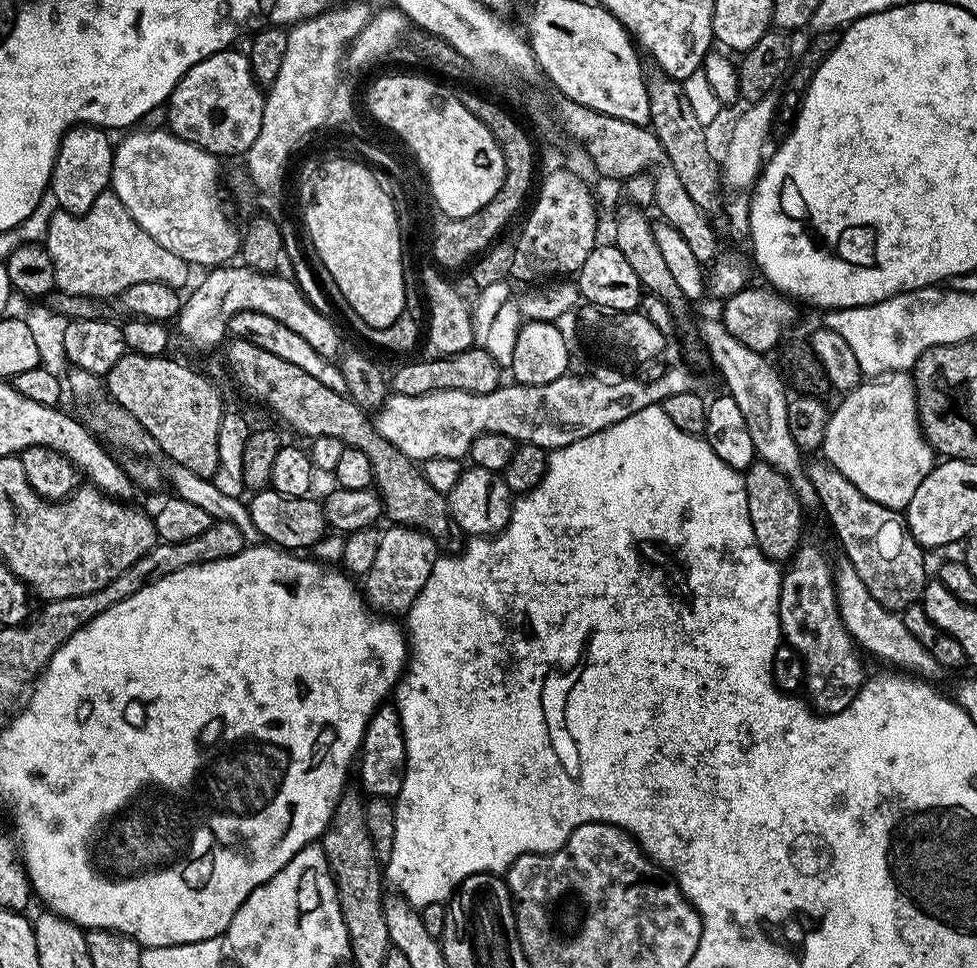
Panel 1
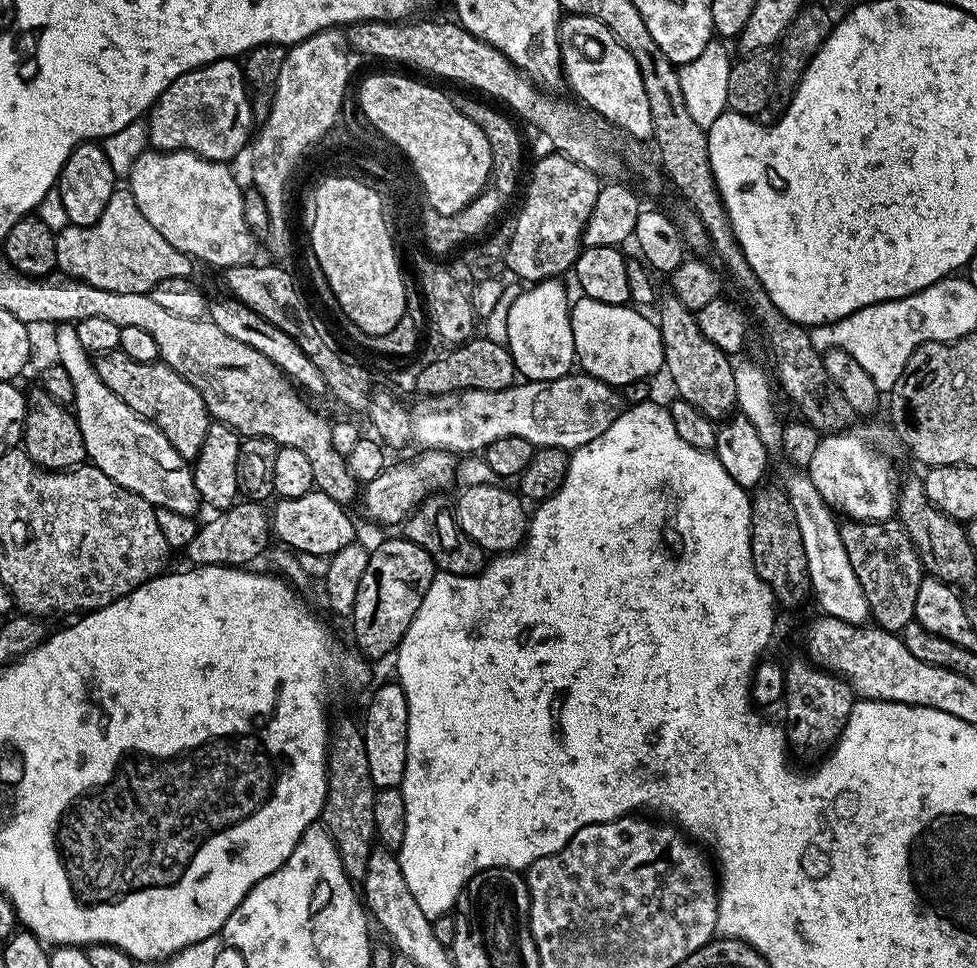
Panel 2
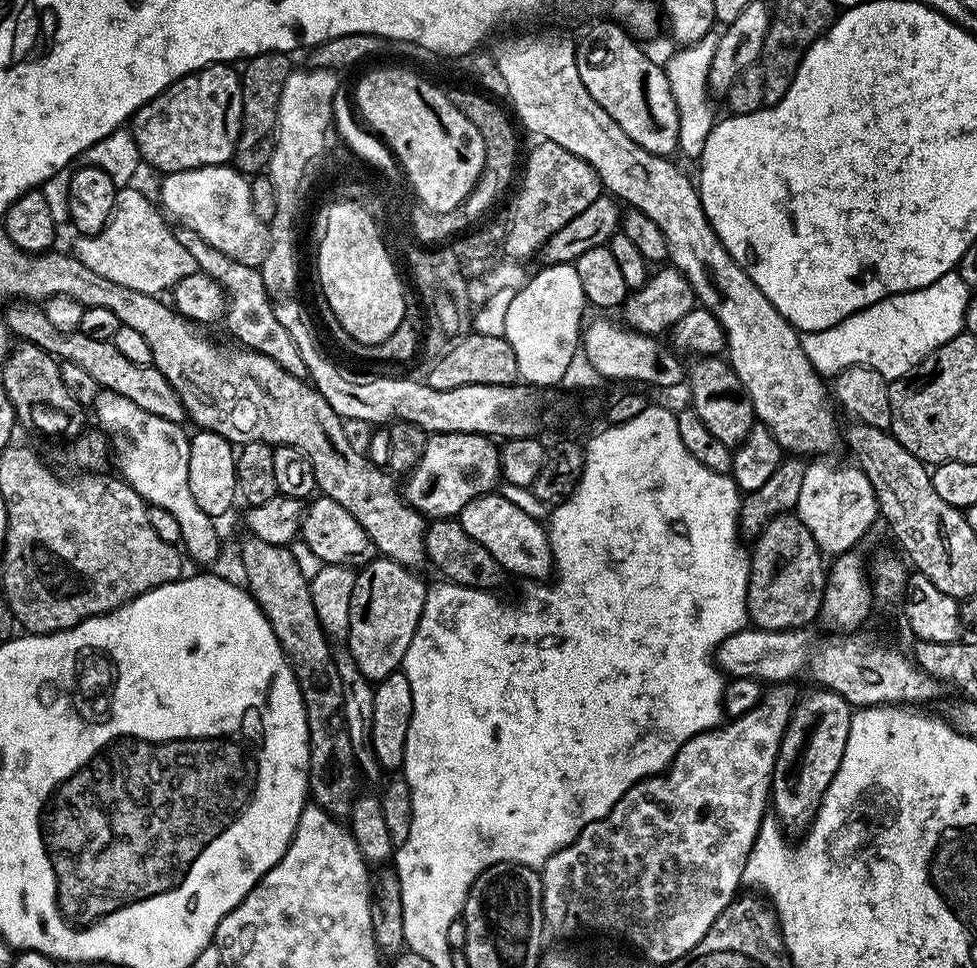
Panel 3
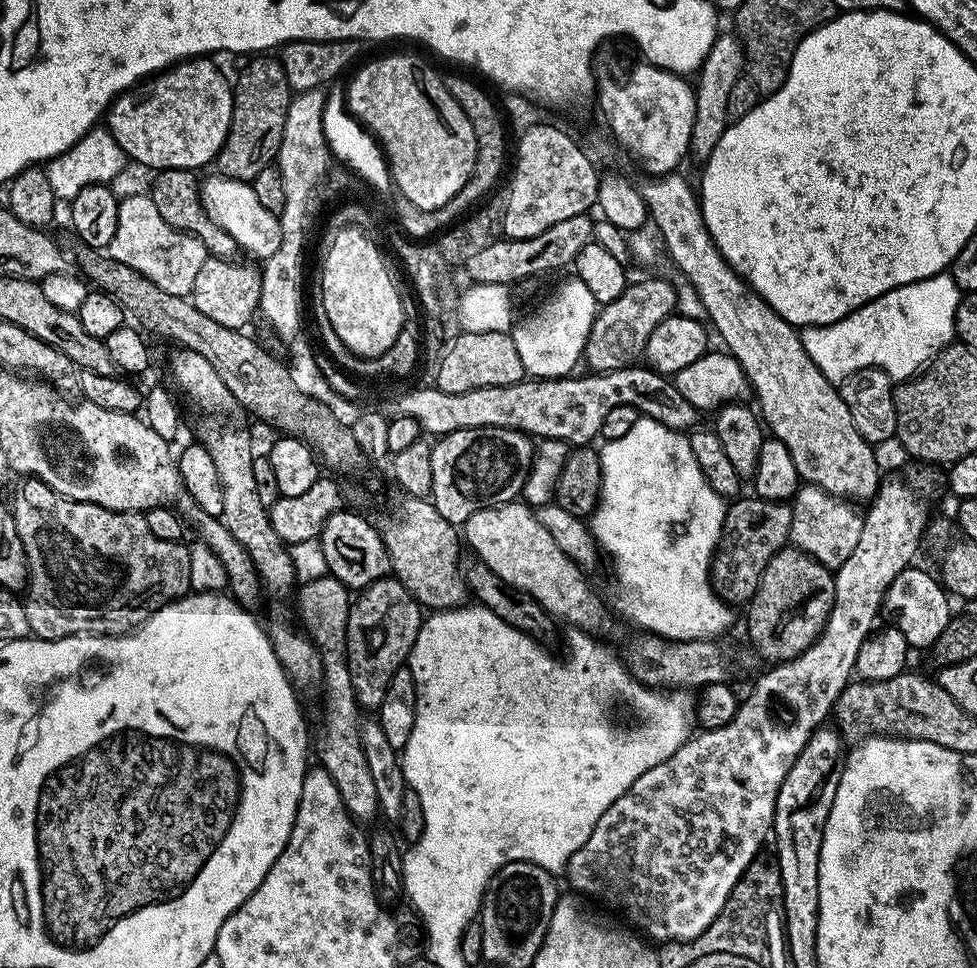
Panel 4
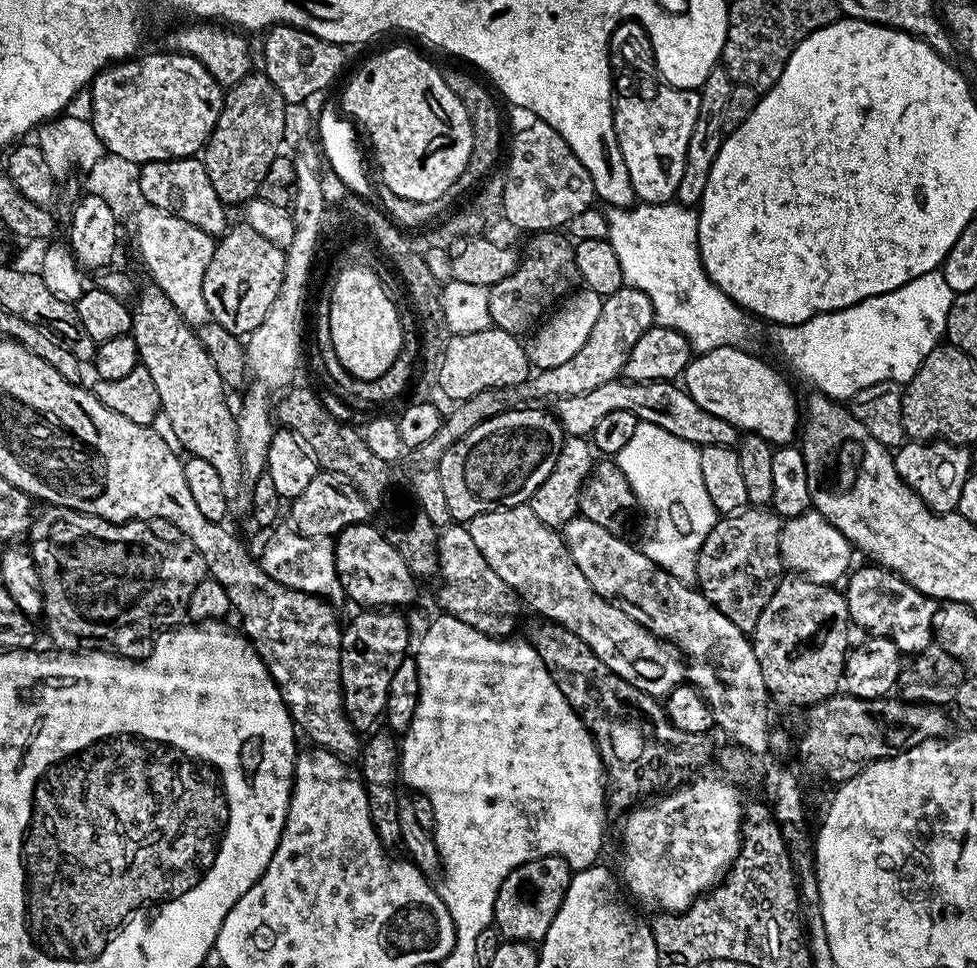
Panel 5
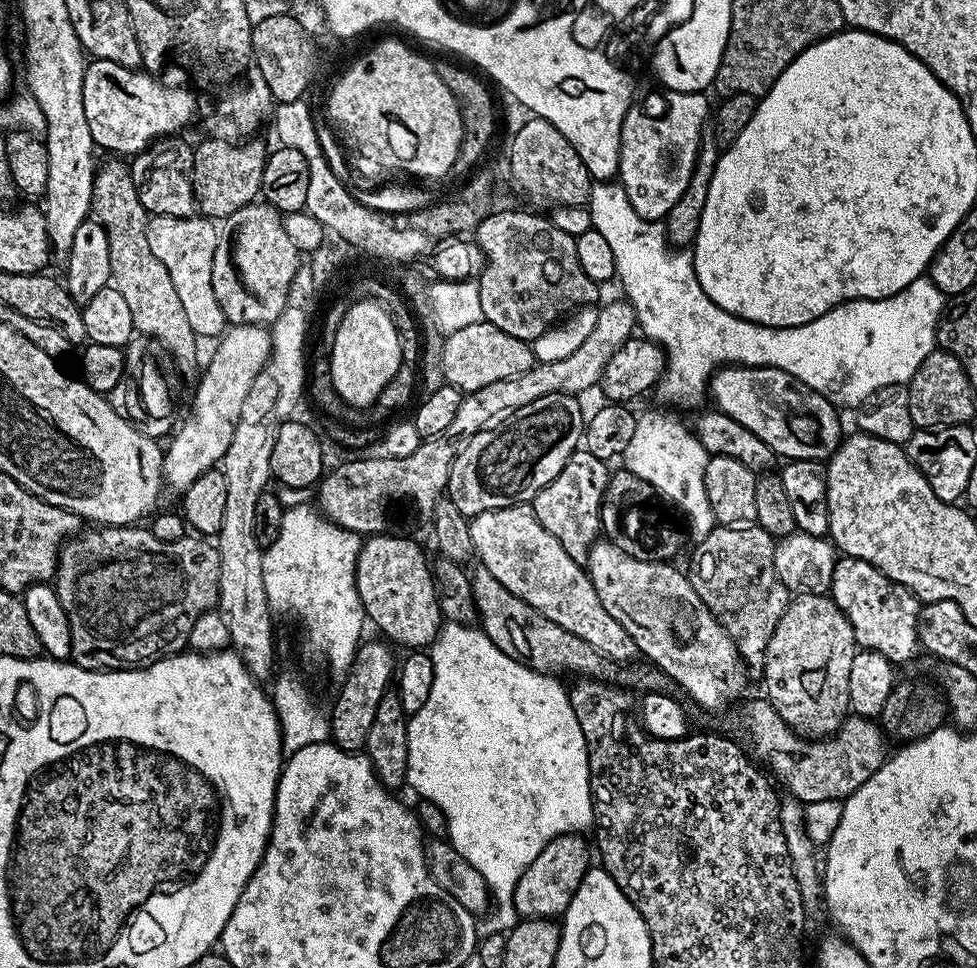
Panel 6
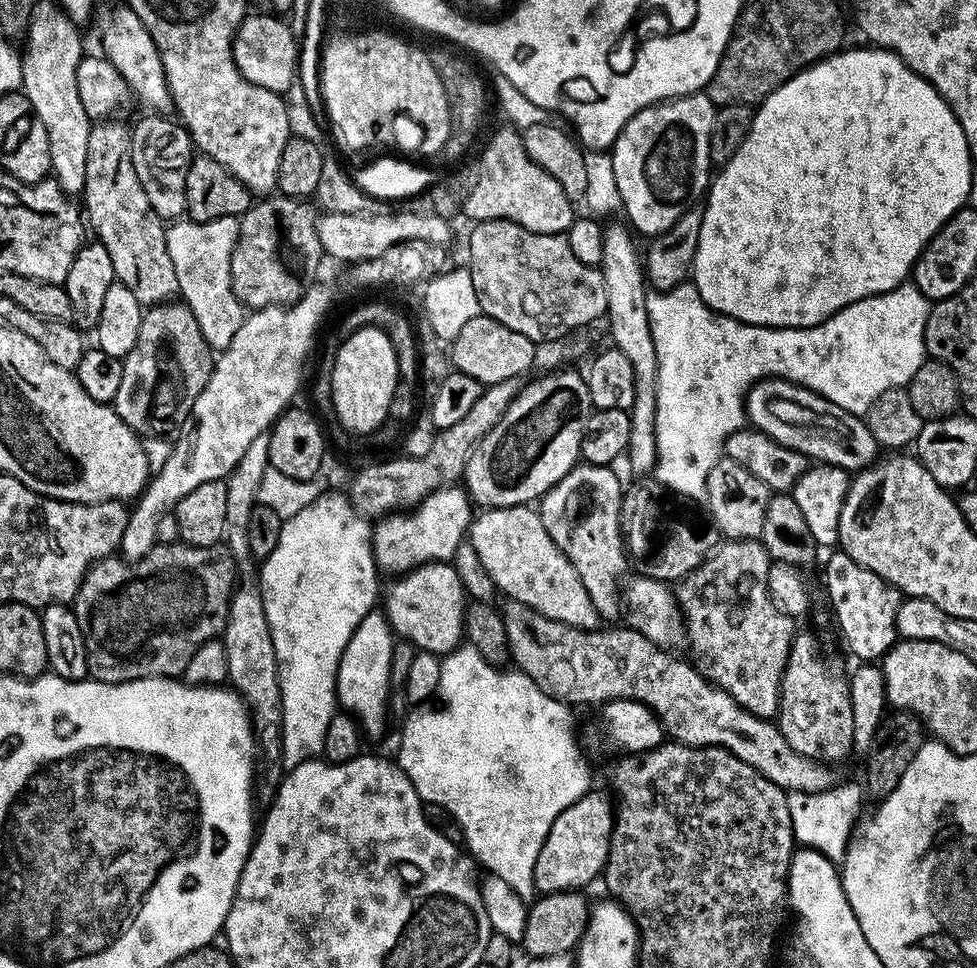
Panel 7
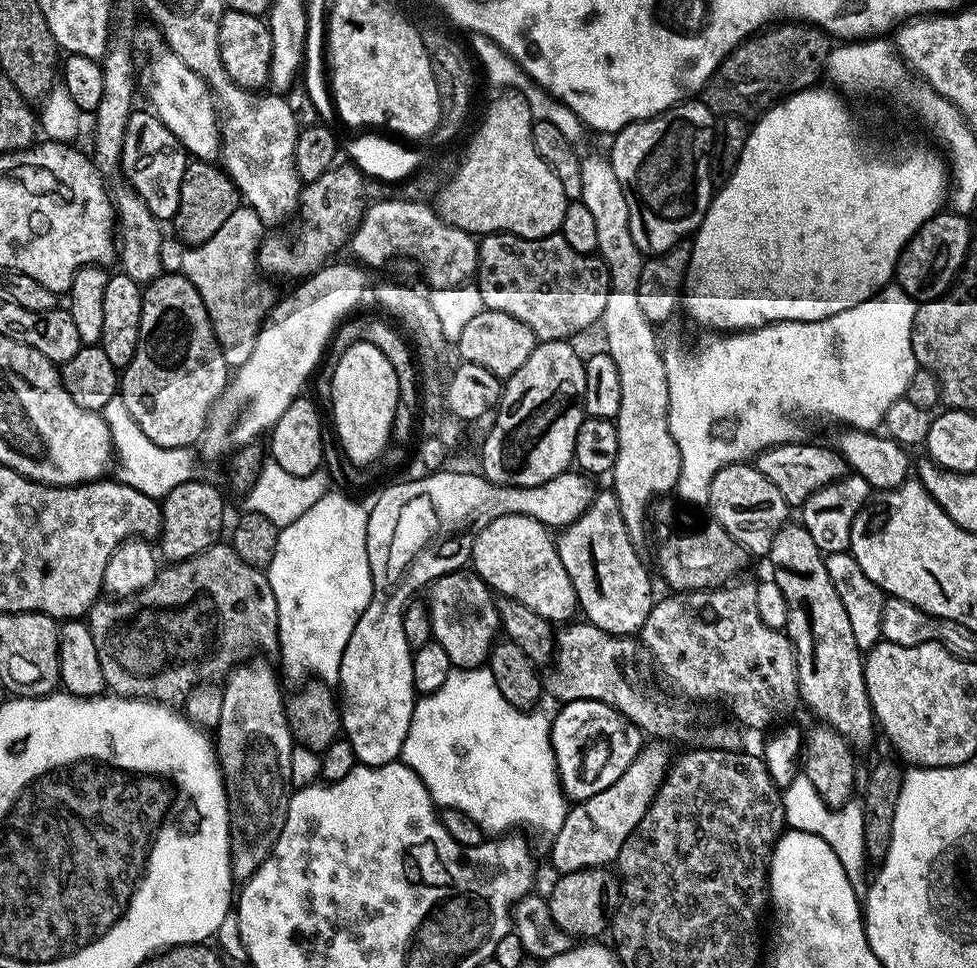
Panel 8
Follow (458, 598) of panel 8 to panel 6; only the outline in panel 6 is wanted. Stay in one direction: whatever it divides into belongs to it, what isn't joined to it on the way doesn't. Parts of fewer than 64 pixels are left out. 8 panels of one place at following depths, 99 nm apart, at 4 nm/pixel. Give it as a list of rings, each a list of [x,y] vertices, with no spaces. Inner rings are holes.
[[[372,534],[360,545],[360,557],[356,563],[356,589],[364,607],[365,617],[373,620],[393,645],[401,644],[404,650],[424,650],[436,639],[442,627],[440,603],[436,597],[436,581],[430,560],[412,540],[393,534]]]

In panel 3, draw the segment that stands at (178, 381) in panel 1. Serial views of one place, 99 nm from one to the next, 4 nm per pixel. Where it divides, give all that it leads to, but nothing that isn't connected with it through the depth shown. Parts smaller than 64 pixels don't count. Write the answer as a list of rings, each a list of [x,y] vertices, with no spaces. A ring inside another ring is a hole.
[[[17,300],[9,303],[3,309],[2,319],[6,322],[9,333],[13,337],[29,344],[37,344],[42,350],[46,350],[50,355],[56,357],[61,362],[74,362],[74,366],[79,366],[94,378],[94,382],[99,384],[105,392],[113,392],[128,398],[134,402],[135,406],[140,406],[142,410],[159,418],[169,419],[170,422],[183,425],[186,420],[186,413],[178,394],[166,378],[157,368],[151,364],[138,366],[138,362],[130,362],[120,351],[118,346],[114,346],[111,340],[99,340],[98,338],[86,338],[86,334],[81,332],[63,332],[56,330],[45,314],[43,307],[39,303],[27,300]]]

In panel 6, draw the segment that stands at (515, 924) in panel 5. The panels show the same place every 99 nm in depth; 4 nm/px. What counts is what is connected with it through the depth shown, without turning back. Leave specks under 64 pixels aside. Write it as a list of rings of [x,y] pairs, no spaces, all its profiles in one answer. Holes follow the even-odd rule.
[[[569,834],[554,838],[544,847],[542,854],[538,854],[538,858],[534,858],[530,866],[526,866],[513,888],[513,906],[517,917],[556,918],[566,910],[570,898],[574,898],[582,878],[590,867],[590,844],[582,837],[580,834]]]

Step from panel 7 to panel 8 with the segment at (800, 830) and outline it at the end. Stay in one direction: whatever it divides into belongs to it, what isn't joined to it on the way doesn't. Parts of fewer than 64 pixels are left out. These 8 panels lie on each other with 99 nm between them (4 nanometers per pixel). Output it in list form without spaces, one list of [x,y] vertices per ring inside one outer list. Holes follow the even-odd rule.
[[[800,772],[783,789],[784,819],[788,828],[802,830],[806,833],[818,834],[823,838],[838,856],[838,860],[850,878],[851,885],[858,897],[867,895],[867,879],[864,880],[864,864],[866,865],[865,838],[864,838],[864,810],[863,805],[856,800],[845,803],[840,808],[832,809],[821,798],[814,786],[804,773]]]

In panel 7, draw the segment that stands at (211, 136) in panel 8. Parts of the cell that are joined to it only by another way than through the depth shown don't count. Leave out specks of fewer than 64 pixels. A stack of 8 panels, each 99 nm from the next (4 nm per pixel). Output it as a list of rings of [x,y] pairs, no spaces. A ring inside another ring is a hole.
[[[121,4],[116,9],[101,10],[97,11],[96,23],[98,22],[103,55],[122,74],[129,91],[135,97],[137,95],[144,105],[150,107],[147,109],[160,114],[167,113],[173,107],[172,95],[168,83],[165,82],[165,68],[162,66],[161,56],[150,32],[142,25],[142,20],[134,14],[132,8],[126,4]]]

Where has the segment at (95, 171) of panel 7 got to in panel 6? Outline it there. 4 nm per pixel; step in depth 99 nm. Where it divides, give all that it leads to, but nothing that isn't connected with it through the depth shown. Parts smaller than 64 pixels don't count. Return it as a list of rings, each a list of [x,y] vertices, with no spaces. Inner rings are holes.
[[[108,158],[105,164],[103,161],[99,165],[92,191],[91,215],[106,230],[106,238],[110,238],[110,284],[130,306],[136,332],[153,336],[176,359],[182,371],[190,371],[196,364],[198,337],[186,319],[186,310],[182,310],[170,270],[166,270],[154,250],[150,250],[150,214],[142,206],[142,198],[138,198],[131,167],[123,159]]]

